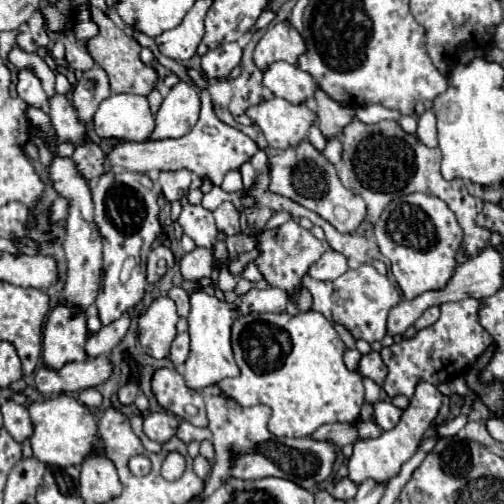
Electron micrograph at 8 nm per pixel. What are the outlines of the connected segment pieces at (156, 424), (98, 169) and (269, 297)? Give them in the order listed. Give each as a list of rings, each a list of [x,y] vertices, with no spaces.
[[[150,413],[144,419],[144,433],[156,443],[166,443],[176,435],[178,425],[180,421],[172,413]]]
[[[88,139],[88,143],[84,147],[76,147],[72,161],[76,161],[80,175],[90,183],[90,181],[96,181],[100,175],[106,173],[104,157],[106,155],[102,153],[102,149]]]
[[[276,287],[269,289],[250,289],[242,295],[240,313],[284,313],[289,302],[288,294]]]

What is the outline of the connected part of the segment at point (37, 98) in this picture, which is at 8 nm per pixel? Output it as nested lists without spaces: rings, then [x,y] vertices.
[[[28,69],[20,71],[20,75],[18,75],[18,87],[16,89],[18,89],[18,95],[30,107],[42,109],[48,103],[48,97],[46,97],[46,93],[44,93],[44,89],[40,85],[40,79],[32,71],[28,71]]]

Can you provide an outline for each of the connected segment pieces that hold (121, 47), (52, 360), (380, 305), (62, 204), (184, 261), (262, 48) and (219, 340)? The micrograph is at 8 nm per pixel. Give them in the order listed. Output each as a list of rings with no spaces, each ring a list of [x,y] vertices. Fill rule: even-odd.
[[[90,7],[90,17],[92,21],[98,25],[100,33],[92,39],[86,41],[86,49],[90,53],[90,57],[108,73],[110,79],[110,89],[112,93],[136,93],[136,95],[148,95],[158,81],[156,71],[150,65],[144,65],[140,61],[140,45],[138,41],[134,41],[134,37],[126,35],[122,31],[122,27],[118,27],[104,11],[100,11],[98,7]]]
[[[58,305],[44,329],[44,365],[48,369],[60,369],[68,361],[86,361],[86,333],[86,315],[80,309]]]
[[[360,265],[358,269],[348,269],[344,275],[340,275],[334,281],[316,281],[304,275],[300,287],[312,293],[314,299],[312,311],[318,311],[328,321],[346,327],[354,339],[364,339],[368,343],[384,339],[388,311],[400,303],[398,289],[390,283],[386,275],[380,275],[372,265]]]
[[[64,197],[56,199],[56,203],[52,205],[52,213],[50,213],[50,219],[52,221],[60,221],[68,215],[68,201],[64,201]]]
[[[196,247],[192,253],[186,253],[180,259],[180,273],[182,273],[184,279],[190,279],[190,281],[210,277],[210,273],[212,273],[212,253],[210,253],[210,249]]]
[[[278,23],[270,27],[254,49],[254,63],[260,71],[268,69],[274,61],[286,61],[290,65],[298,63],[298,57],[304,53],[306,45],[300,33],[288,23]]]
[[[192,293],[190,305],[192,309],[188,315],[188,325],[190,325],[192,345],[190,345],[190,355],[184,363],[184,381],[190,389],[202,391],[208,385],[216,385],[224,377],[240,375],[240,369],[232,355],[232,345],[230,345],[230,327],[236,319],[236,305],[220,301],[208,293]]]

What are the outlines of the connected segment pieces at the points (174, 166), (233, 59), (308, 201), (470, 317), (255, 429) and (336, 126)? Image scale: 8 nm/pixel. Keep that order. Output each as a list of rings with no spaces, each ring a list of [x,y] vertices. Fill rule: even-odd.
[[[188,69],[188,75],[192,77],[194,85],[200,91],[200,119],[194,125],[190,133],[186,133],[180,139],[162,139],[162,141],[142,141],[142,143],[118,143],[110,155],[106,157],[106,169],[126,169],[126,171],[136,171],[136,173],[150,173],[150,171],[178,171],[178,169],[188,169],[196,173],[198,177],[208,177],[212,185],[220,185],[224,175],[228,171],[240,169],[246,161],[254,157],[258,151],[258,145],[244,135],[242,131],[222,123],[214,109],[212,109],[212,99],[206,87],[206,79],[202,77],[200,71]]]
[[[224,43],[202,57],[202,71],[210,79],[226,79],[230,71],[240,63],[240,57],[242,49],[238,47],[238,43]]]
[[[302,141],[298,147],[292,147],[284,151],[282,155],[276,155],[270,159],[270,191],[284,195],[302,207],[316,211],[320,217],[324,217],[330,225],[334,225],[340,233],[352,233],[358,229],[358,225],[366,217],[366,203],[356,201],[356,195],[348,191],[334,169],[332,163],[324,159],[320,151],[316,151],[308,141]]]
[[[472,297],[457,302],[442,303],[440,319],[434,325],[418,331],[414,339],[403,339],[390,347],[384,347],[380,355],[388,367],[388,377],[382,387],[388,393],[388,397],[396,397],[396,395],[412,397],[420,381],[428,381],[432,385],[446,383],[454,379],[456,373],[460,373],[460,369],[472,365],[490,345],[494,345],[494,339],[478,321],[478,311],[480,311],[480,301]]]
[[[206,397],[206,411],[208,411],[208,429],[214,435],[212,445],[216,449],[216,459],[206,479],[202,497],[212,495],[228,477],[238,479],[280,477],[308,491],[314,491],[316,487],[320,487],[320,483],[324,483],[330,477],[336,461],[336,445],[332,441],[318,441],[312,437],[302,439],[274,437],[266,427],[270,419],[270,409],[266,405],[240,407],[232,399]]]
[[[316,91],[316,115],[318,115],[318,127],[324,133],[324,137],[338,137],[342,133],[342,129],[354,119],[354,109],[348,105],[340,105],[336,101],[332,101],[326,93]]]

